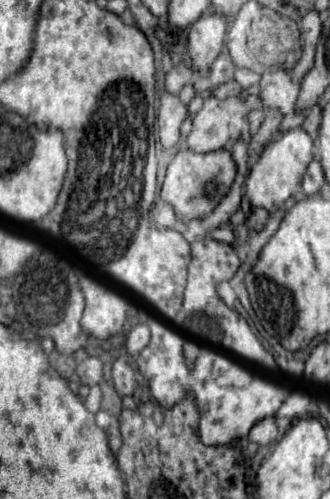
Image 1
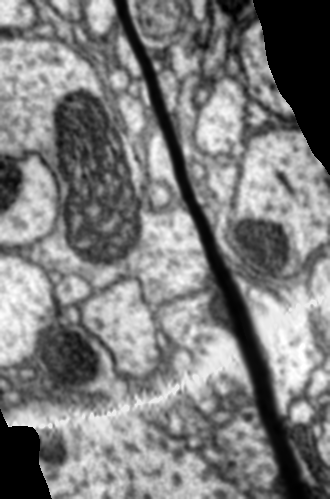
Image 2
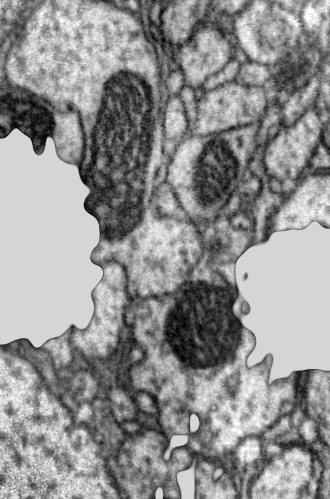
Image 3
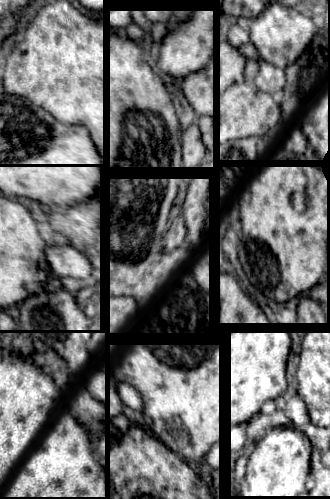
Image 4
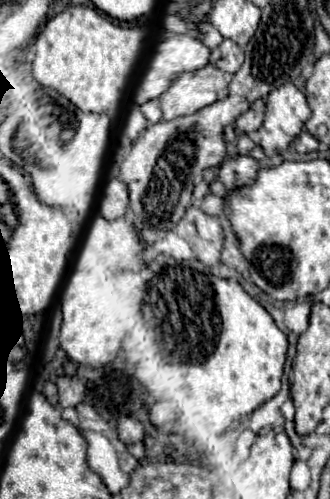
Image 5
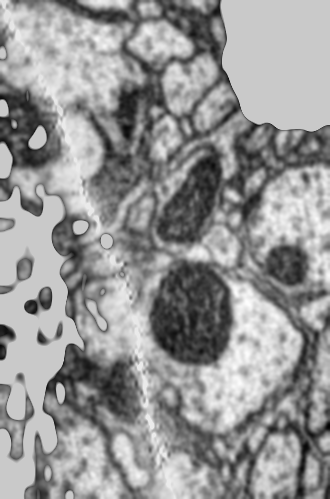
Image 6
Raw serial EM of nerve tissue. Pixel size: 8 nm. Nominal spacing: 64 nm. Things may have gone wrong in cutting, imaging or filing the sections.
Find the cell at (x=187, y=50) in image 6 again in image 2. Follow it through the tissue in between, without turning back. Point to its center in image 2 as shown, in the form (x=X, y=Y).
(x=104, y=6)

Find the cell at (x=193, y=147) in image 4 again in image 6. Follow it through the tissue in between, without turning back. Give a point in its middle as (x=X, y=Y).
(x=166, y=137)

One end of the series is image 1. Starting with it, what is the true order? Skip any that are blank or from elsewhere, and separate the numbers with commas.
1, 2, 3, 4, 5, 6

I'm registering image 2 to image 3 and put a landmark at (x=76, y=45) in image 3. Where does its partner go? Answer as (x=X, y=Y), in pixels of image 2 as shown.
(x=13, y=91)

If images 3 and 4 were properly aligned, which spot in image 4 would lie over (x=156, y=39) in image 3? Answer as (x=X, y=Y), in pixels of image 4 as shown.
(x=162, y=63)

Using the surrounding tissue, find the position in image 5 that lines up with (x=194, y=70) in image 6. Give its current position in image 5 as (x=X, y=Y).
(x=164, y=59)

